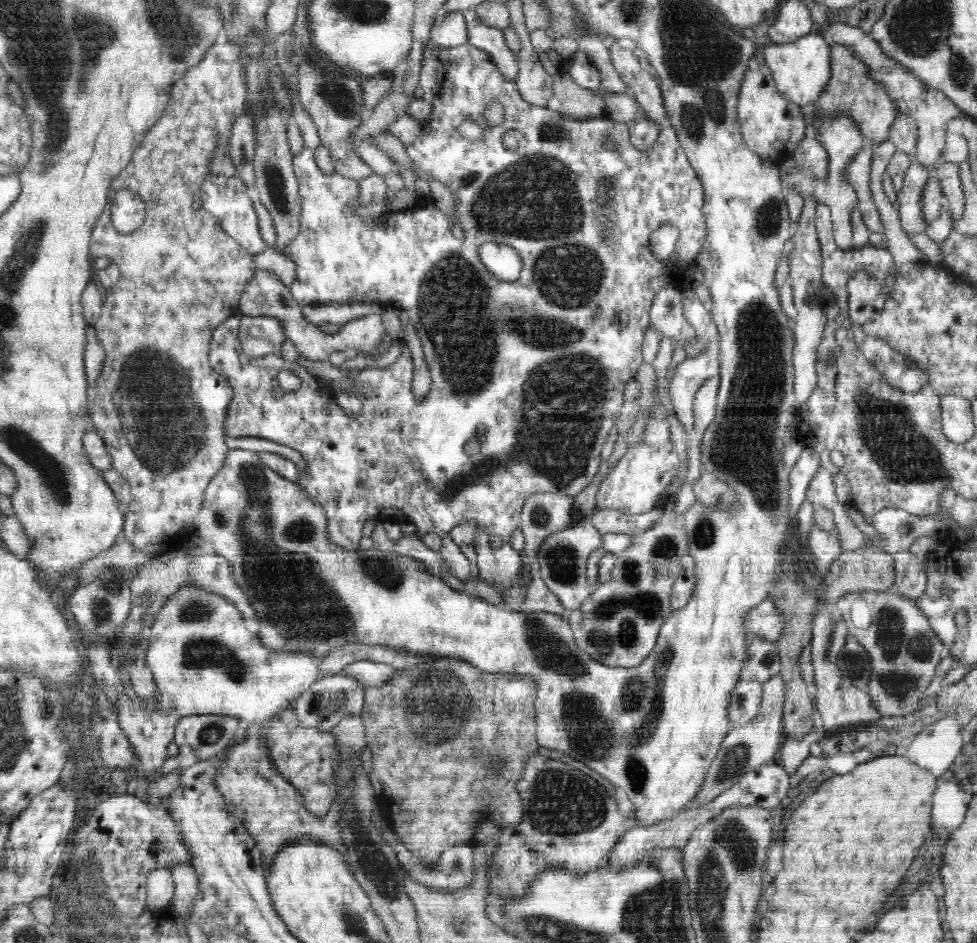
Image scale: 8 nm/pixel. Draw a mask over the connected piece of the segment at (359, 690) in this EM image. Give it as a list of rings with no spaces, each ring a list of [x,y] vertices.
[[[331,674],[320,677],[312,686],[297,696],[293,709],[301,725],[331,732],[332,728],[344,718],[355,714],[359,716],[364,708],[364,687],[353,677],[345,674]]]

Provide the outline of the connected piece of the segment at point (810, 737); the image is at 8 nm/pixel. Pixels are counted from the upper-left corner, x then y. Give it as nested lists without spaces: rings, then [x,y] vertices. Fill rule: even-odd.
[[[813,727],[802,740],[784,738],[785,742],[781,746],[779,763],[786,769],[789,775],[794,774],[798,770],[798,766],[810,756],[812,744],[820,742],[822,736],[824,736],[824,732],[817,731]]]

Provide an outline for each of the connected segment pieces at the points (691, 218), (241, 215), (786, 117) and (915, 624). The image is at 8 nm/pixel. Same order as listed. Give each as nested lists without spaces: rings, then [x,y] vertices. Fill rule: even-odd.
[[[428,40],[426,48],[424,48],[422,66],[418,88],[412,95],[416,99],[430,101],[432,114],[428,120],[423,122],[420,136],[412,144],[406,146],[405,151],[410,163],[412,163],[414,173],[417,170],[418,179],[428,181],[430,178],[435,178],[447,186],[448,190],[455,196],[455,218],[459,220],[458,225],[462,228],[464,237],[456,239],[452,235],[451,224],[448,223],[446,213],[442,213],[434,205],[406,210],[399,214],[387,212],[371,221],[355,215],[351,208],[360,205],[357,199],[358,180],[350,179],[336,172],[324,174],[315,163],[314,151],[304,146],[294,155],[293,160],[293,171],[299,180],[301,196],[300,230],[298,236],[288,246],[283,249],[274,247],[274,249],[289,256],[289,260],[285,263],[289,263],[293,267],[296,277],[296,281],[293,282],[290,289],[300,305],[311,303],[340,304],[370,299],[379,301],[386,306],[397,305],[401,310],[406,311],[411,323],[415,326],[417,336],[421,339],[426,363],[432,374],[433,382],[426,398],[419,402],[413,396],[414,365],[410,349],[405,343],[400,345],[398,361],[383,368],[366,368],[357,375],[356,393],[363,403],[363,407],[358,414],[350,414],[342,410],[340,404],[336,404],[334,392],[326,392],[326,388],[322,387],[322,380],[312,376],[297,361],[284,361],[280,353],[270,353],[258,358],[248,356],[243,351],[239,340],[241,315],[238,314],[230,316],[214,329],[209,348],[209,362],[214,371],[228,380],[234,392],[232,401],[227,408],[224,424],[226,437],[264,437],[278,444],[294,448],[303,456],[305,468],[301,471],[302,481],[298,485],[312,503],[325,510],[328,540],[331,540],[332,544],[341,546],[343,550],[348,552],[356,552],[360,539],[363,537],[362,527],[368,522],[368,519],[377,517],[383,520],[393,520],[400,524],[414,523],[417,528],[416,533],[420,537],[424,534],[437,534],[441,539],[449,534],[453,528],[456,528],[459,523],[474,520],[478,534],[484,536],[484,538],[482,536],[474,538],[474,544],[472,544],[476,546],[477,557],[474,565],[477,576],[501,590],[501,598],[508,606],[508,610],[520,612],[524,610],[526,592],[524,592],[524,585],[520,579],[522,558],[518,551],[512,547],[512,532],[522,527],[520,520],[522,509],[524,509],[528,498],[538,492],[556,492],[574,498],[586,486],[592,484],[592,480],[600,468],[602,447],[616,429],[618,416],[625,403],[624,390],[630,382],[634,381],[638,368],[644,363],[643,338],[645,330],[650,325],[649,312],[654,295],[665,286],[676,288],[680,292],[690,289],[690,270],[696,269],[696,257],[706,245],[707,226],[702,212],[704,191],[699,176],[689,164],[687,155],[680,146],[677,132],[672,126],[661,129],[656,142],[650,148],[646,148],[646,150],[635,148],[630,142],[630,128],[627,123],[613,121],[606,115],[594,118],[585,117],[584,119],[564,117],[546,106],[534,106],[526,102],[519,93],[517,81],[506,79],[493,63],[491,56],[485,50],[476,48],[470,43],[452,48],[442,48]],[[490,102],[499,102],[503,106],[505,117],[500,125],[490,126],[486,124],[484,110]],[[468,116],[484,129],[482,140],[470,142],[458,134],[458,125],[462,124]],[[608,140],[611,140],[613,144],[616,144],[617,141],[620,142],[620,147],[616,147],[613,151],[608,149],[606,147]],[[663,224],[671,224],[680,231],[673,253],[676,255],[674,260],[671,260],[671,257],[667,260],[656,260],[649,248],[650,235]],[[486,268],[496,278],[506,280],[506,282],[496,280]],[[620,312],[626,314],[624,322],[616,322]],[[524,320],[530,320],[528,328],[524,328]],[[282,370],[290,371],[300,377],[302,386],[294,392],[285,392],[277,380],[277,376]],[[492,534],[500,536],[501,547],[499,549],[491,549],[488,544],[488,537]]]
[[[207,176],[201,186],[201,204],[221,224],[221,229],[241,244],[252,255],[264,252],[268,246],[261,237],[253,200],[244,182],[234,177]]]
[[[752,64],[739,86],[737,119],[742,136],[750,151],[765,162],[779,167],[793,156],[800,141],[804,138],[807,124],[803,119],[802,107],[786,100],[778,92],[772,73],[766,66]]]
[[[893,587],[888,588],[885,591],[860,590],[858,592],[848,592],[848,594],[844,594],[844,596],[842,596],[836,603],[835,609],[836,613],[842,616],[845,620],[849,633],[846,634],[847,643],[843,647],[846,652],[843,654],[842,652],[839,652],[837,658],[834,658],[832,662],[841,671],[842,676],[847,679],[847,682],[860,690],[867,691],[872,697],[873,705],[881,714],[884,714],[884,716],[904,716],[904,714],[910,714],[910,712],[914,712],[916,708],[920,708],[920,700],[922,700],[922,696],[924,696],[924,690],[932,684],[932,680],[934,680],[934,676],[937,673],[937,666],[942,660],[942,653],[945,648],[943,642],[932,630],[927,616],[924,616],[924,613],[915,605],[915,600],[898,595]]]

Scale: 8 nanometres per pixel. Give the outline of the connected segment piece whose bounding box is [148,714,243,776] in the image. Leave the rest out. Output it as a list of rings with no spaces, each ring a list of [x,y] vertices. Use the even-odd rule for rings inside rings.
[[[192,715],[185,716],[178,720],[175,726],[175,736],[179,747],[179,753],[176,756],[168,756],[158,772],[150,772],[148,775],[162,776],[176,769],[184,769],[221,754],[231,743],[236,730],[243,726],[242,722],[233,716],[226,715]]]

